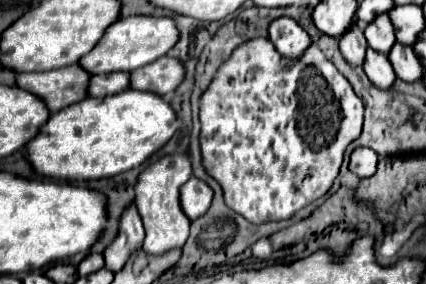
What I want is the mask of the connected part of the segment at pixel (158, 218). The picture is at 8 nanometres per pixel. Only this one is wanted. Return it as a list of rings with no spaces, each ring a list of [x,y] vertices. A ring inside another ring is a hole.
[[[171,154],[165,156],[151,166],[147,166],[139,180],[137,180],[137,198],[135,206],[141,214],[143,226],[145,226],[145,242],[143,250],[149,252],[151,256],[163,256],[165,252],[173,248],[183,248],[185,240],[189,238],[189,218],[185,216],[179,200],[179,188],[193,176],[191,162],[183,154]]]

